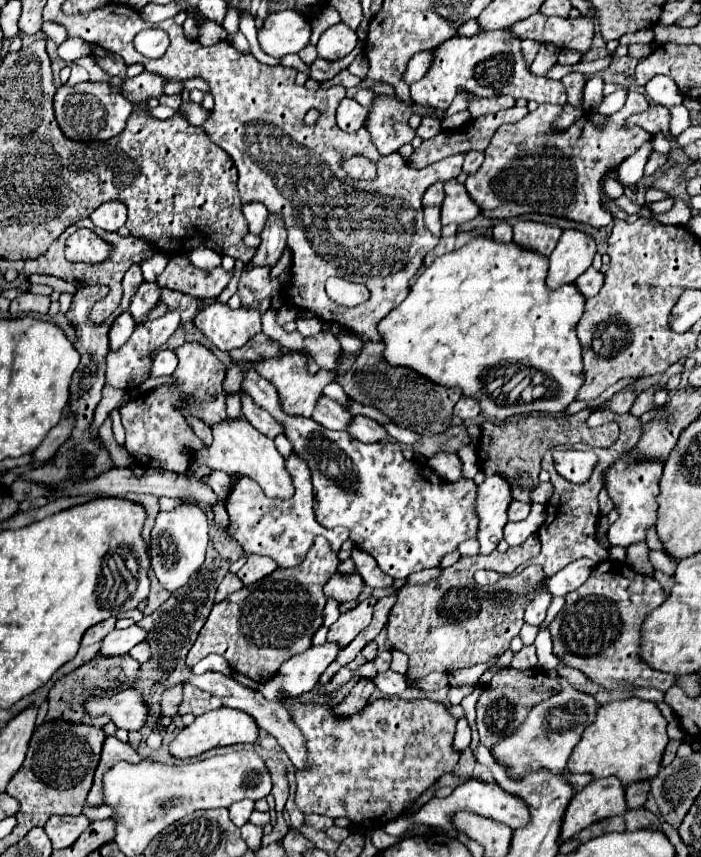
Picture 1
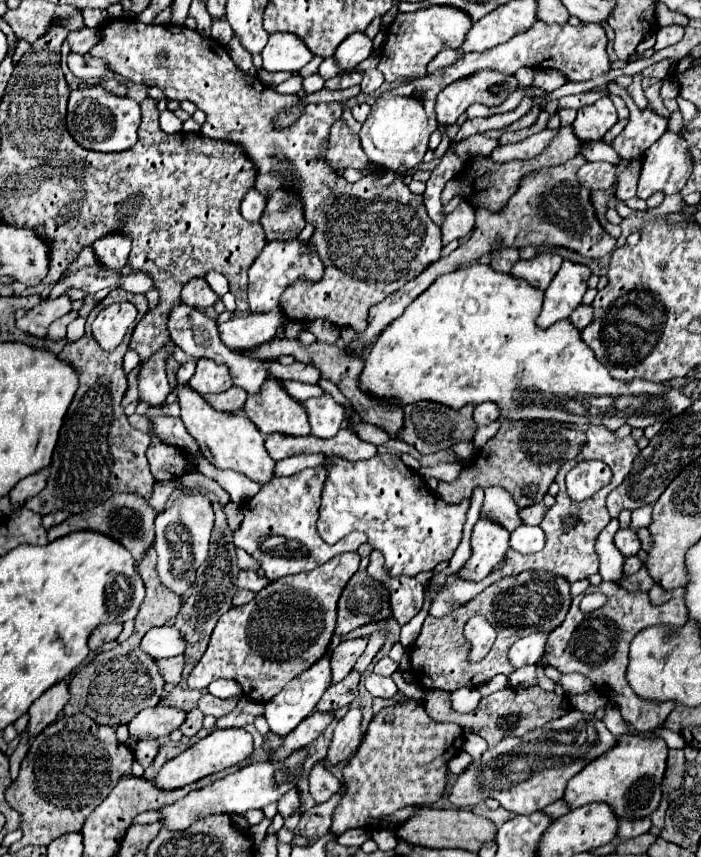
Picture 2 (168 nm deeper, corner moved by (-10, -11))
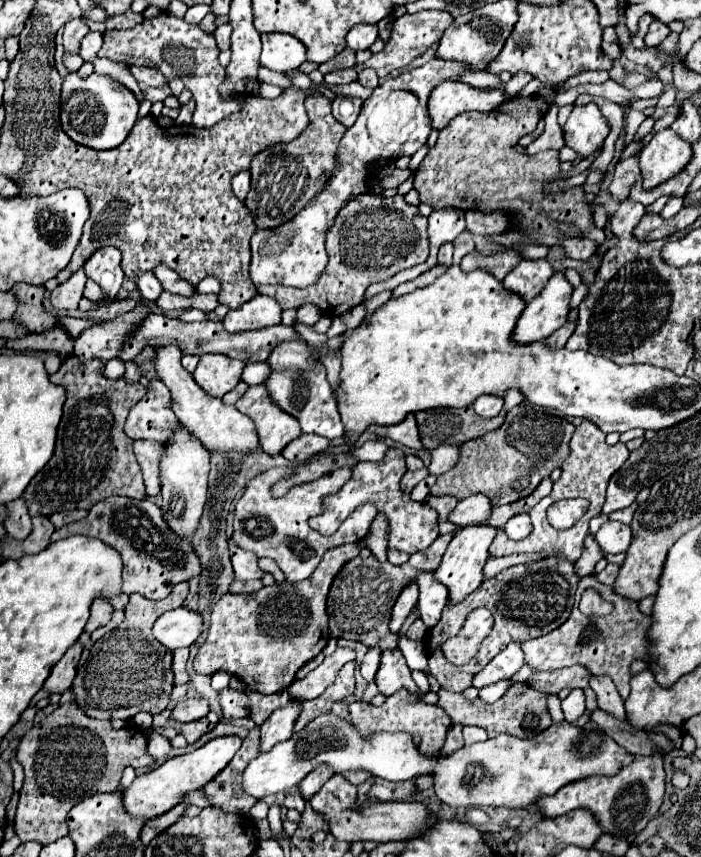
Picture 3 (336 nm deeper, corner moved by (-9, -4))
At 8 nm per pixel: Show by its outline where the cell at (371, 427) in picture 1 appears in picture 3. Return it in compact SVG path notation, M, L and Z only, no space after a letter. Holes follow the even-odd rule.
M301 435L295 441L291 441L285 449L283 449L283 457L291 463L301 463L307 461L309 457L321 453L327 449L329 439L325 437L317 437L317 435Z

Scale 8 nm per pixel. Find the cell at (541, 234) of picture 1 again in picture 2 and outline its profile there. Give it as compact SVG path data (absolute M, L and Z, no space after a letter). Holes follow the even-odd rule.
M538 252L534 258L520 260L518 264L514 264L510 274L534 284L536 288L544 290L544 288L548 288L548 284L552 282L556 272L560 270L560 264L562 264L562 256L560 254Z

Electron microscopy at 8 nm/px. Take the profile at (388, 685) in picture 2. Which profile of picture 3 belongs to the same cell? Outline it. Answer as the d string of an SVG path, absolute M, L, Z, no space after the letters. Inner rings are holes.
M371 647L365 655L365 659L359 665L361 675L365 677L365 681L375 681L375 673L379 669L379 661L381 661L381 649L379 647Z

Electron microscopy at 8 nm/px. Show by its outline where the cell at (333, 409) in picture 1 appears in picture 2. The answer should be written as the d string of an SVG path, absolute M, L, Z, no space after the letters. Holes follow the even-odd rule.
M324 394L322 398L308 398L302 404L310 414L310 426L316 438L334 438L346 422L344 406L336 404L330 394Z

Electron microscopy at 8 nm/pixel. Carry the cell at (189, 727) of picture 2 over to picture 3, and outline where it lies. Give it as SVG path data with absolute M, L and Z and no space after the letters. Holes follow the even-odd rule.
M199 719L199 721L191 721L191 723L183 723L183 725L181 725L181 733L183 733L183 737L187 739L187 743L193 745L201 735L213 731L213 727L215 727L215 725L209 723L207 719Z

